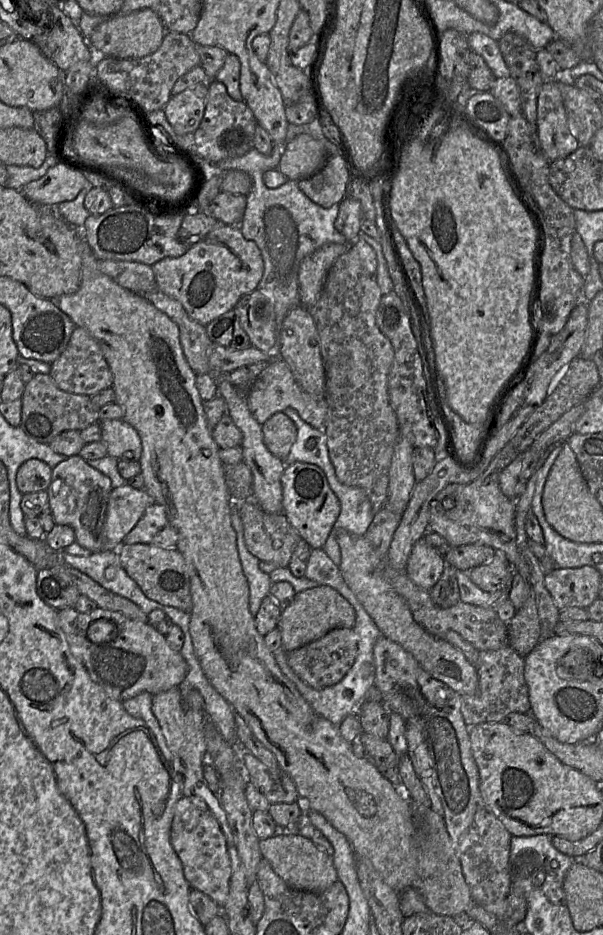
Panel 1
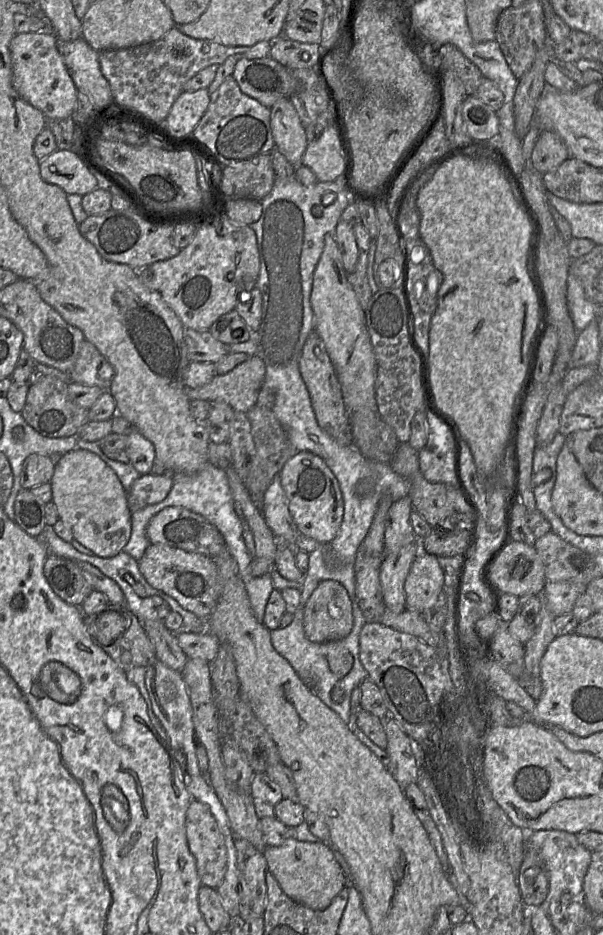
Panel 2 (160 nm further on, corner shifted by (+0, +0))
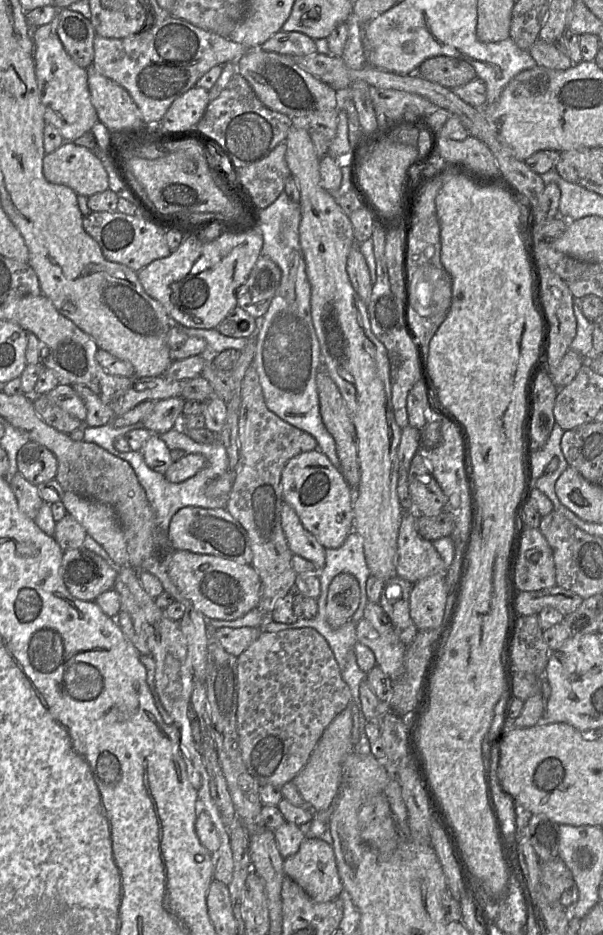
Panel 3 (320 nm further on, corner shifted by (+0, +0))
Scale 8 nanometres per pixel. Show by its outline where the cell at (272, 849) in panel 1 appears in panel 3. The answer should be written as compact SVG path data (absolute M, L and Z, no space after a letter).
M306 838L296 854L284 859L283 870L318 903L335 900L344 890L333 845L320 838Z

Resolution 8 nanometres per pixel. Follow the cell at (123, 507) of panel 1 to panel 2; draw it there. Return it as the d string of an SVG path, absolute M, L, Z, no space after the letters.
M144 474L137 479L127 491L128 507L134 513L147 505L162 502L169 494L174 484L174 475Z

